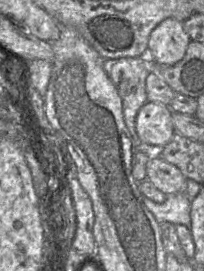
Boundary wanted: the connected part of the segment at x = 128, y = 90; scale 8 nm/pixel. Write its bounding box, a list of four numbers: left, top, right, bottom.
[104,56,162,156]

